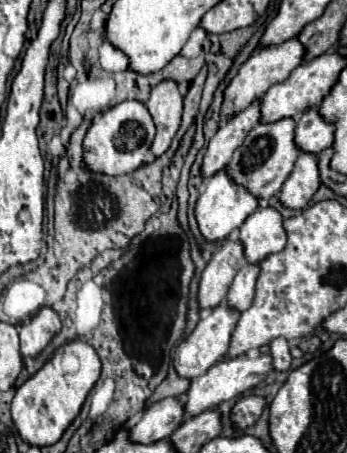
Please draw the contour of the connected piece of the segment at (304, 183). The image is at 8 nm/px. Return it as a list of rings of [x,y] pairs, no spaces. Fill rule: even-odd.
[[[302,152],[294,164],[292,174],[286,178],[280,200],[286,208],[302,210],[308,206],[314,192],[320,188],[320,174],[318,174],[318,156],[310,152]]]

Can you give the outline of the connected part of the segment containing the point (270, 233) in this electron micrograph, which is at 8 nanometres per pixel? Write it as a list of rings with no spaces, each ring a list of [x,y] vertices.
[[[264,206],[264,208],[258,208],[254,214],[250,214],[240,228],[240,242],[244,244],[244,254],[248,262],[262,262],[266,254],[282,250],[286,246],[286,230],[284,230],[280,212],[272,206]]]

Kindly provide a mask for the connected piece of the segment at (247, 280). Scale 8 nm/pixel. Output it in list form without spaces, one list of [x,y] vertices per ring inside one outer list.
[[[246,264],[234,276],[234,282],[232,282],[230,292],[228,292],[228,304],[234,306],[238,312],[246,310],[246,306],[252,304],[258,276],[260,276],[258,264]]]

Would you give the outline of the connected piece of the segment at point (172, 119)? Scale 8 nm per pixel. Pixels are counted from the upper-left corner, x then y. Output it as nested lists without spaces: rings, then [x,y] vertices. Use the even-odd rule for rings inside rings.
[[[164,80],[158,86],[154,86],[150,100],[146,102],[146,108],[150,110],[158,130],[152,146],[152,152],[156,156],[164,154],[170,148],[170,142],[180,128],[182,102],[184,102],[184,96],[180,94],[178,84],[174,80]]]

